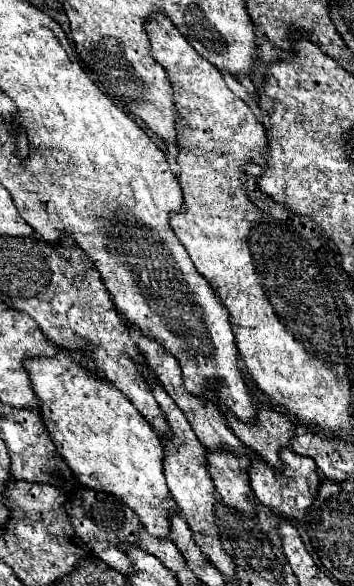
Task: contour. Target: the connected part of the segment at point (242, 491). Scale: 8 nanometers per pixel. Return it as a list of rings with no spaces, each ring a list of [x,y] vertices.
[[[206,449],[206,463],[222,501],[254,517],[254,505],[248,503],[248,497],[252,495],[248,479],[250,459],[246,455],[236,455],[226,449]]]

